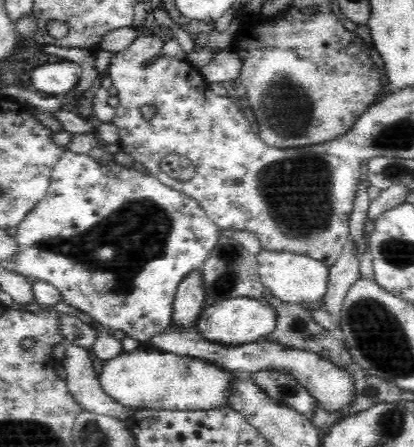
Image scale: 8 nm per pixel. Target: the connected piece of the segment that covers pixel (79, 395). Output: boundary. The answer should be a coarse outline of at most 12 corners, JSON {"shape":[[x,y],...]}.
{"shape":[[66,345],[59,365],[84,411],[120,418],[135,413],[104,392],[90,349]]}

